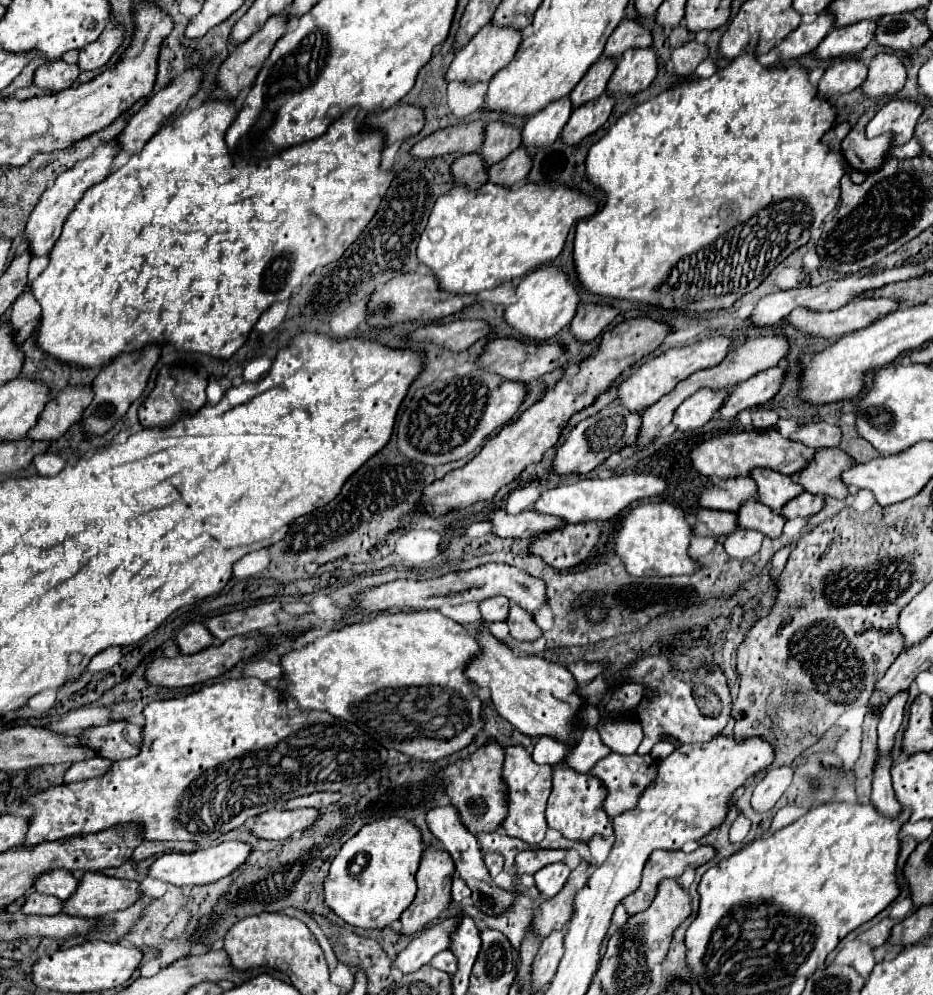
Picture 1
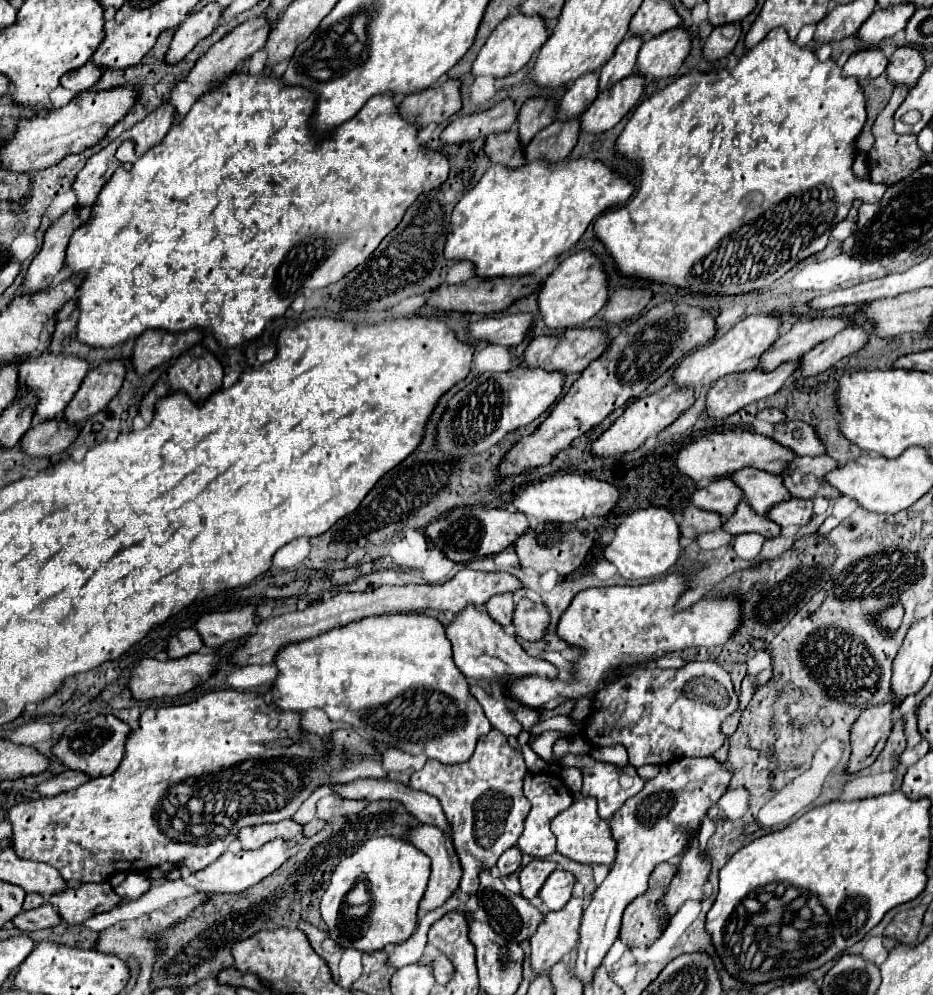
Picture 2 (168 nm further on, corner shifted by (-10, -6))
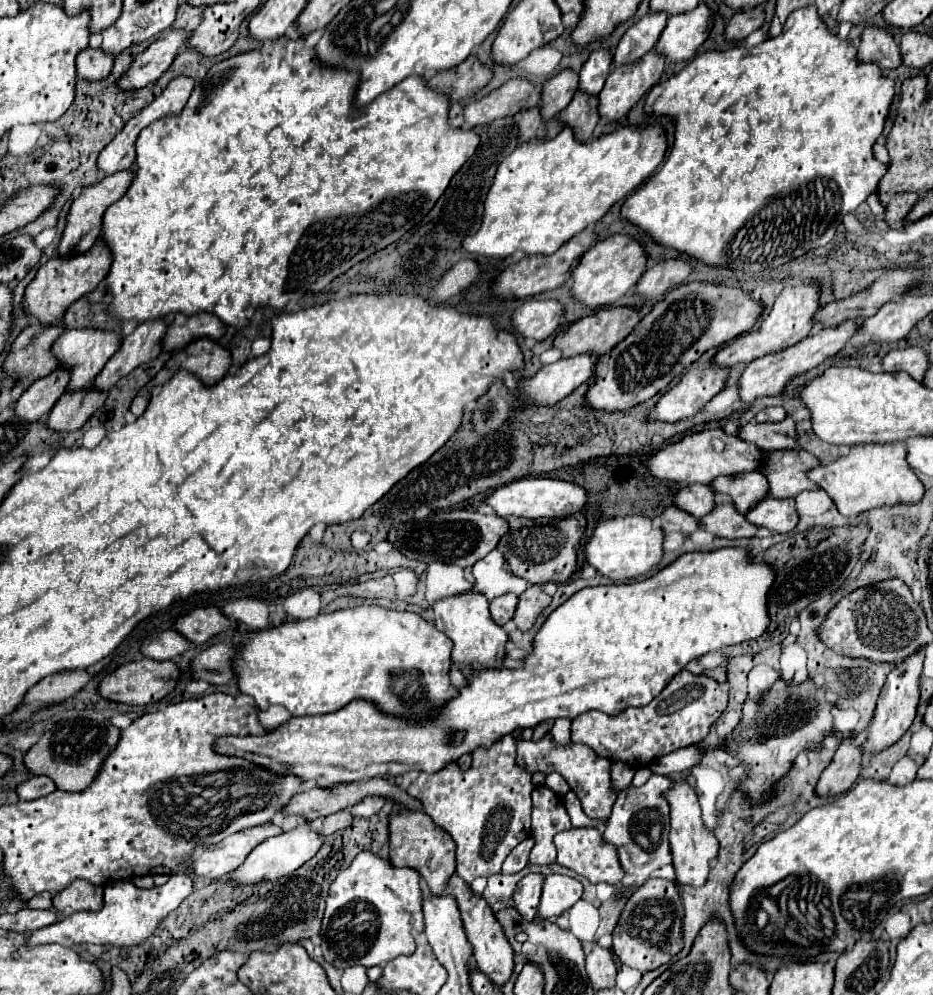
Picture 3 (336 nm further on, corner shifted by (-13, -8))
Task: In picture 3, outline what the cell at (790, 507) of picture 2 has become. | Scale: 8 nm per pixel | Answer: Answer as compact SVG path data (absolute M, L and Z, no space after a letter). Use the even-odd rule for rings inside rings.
M766 498L758 506L754 506L746 518L756 526L770 528L774 532L790 532L800 520L796 512L796 502L790 498Z

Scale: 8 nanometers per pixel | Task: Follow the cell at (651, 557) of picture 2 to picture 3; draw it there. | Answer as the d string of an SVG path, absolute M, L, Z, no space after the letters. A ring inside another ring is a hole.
M626 516L626 518L608 518L600 522L586 544L586 560L594 566L600 574L624 582L630 578L644 576L652 572L662 560L662 542L664 530L652 522L648 516Z

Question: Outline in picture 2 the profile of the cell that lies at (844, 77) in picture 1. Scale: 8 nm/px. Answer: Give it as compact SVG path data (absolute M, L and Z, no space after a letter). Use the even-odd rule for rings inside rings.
M867 48L855 52L847 64L843 66L843 76L855 76L861 82L873 80L887 68L887 56L881 52L881 48Z

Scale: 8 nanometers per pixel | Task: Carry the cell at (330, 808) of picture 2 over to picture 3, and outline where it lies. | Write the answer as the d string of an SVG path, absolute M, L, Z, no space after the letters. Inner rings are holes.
M364 798L358 806L354 806L350 810L350 814L352 816L360 816L360 818L370 818L376 812L380 812L380 808L384 806L384 802L386 802L384 798Z

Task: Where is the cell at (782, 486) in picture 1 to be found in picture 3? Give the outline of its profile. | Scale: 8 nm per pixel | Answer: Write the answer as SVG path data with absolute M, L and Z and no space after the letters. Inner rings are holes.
M762 472L716 478L712 488L714 492L730 494L740 514L748 514L750 508L754 508L762 498L768 496L768 480Z

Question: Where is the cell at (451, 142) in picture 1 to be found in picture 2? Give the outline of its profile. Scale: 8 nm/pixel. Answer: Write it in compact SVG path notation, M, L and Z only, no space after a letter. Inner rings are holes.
M505 98L505 102L499 102L491 106L489 110L481 110L477 114L461 116L453 120L441 134L443 142L465 142L475 140L479 136L489 136L491 132L505 132L515 126L517 122L517 104L511 98Z

